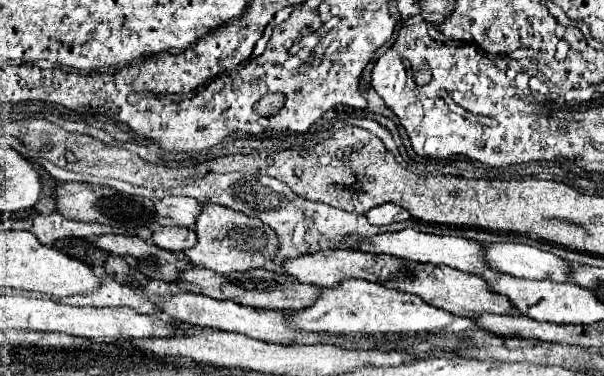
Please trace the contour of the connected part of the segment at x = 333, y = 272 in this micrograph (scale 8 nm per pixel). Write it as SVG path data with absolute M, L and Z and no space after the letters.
M339 248L339 250L319 250L315 254L303 254L299 258L289 258L287 262L283 262L283 270L285 274L293 276L299 282L305 284L315 284L315 286L323 286L323 288L331 288L337 286L341 280L345 278L361 278L361 280L369 280L369 282L387 282L391 278L391 274L403 270L405 264L395 258L395 256L385 256L385 254L367 254L367 252L359 252L359 250L349 250L349 248Z

